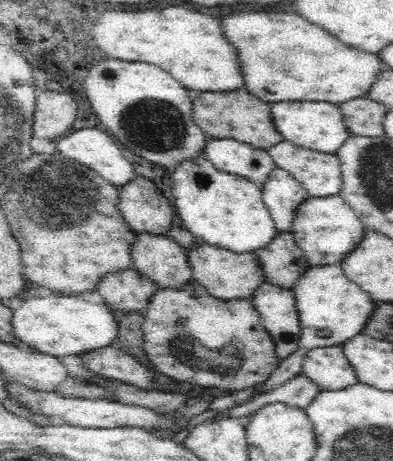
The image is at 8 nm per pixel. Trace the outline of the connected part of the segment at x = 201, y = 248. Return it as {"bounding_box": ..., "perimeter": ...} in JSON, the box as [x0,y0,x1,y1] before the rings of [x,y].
{"bounding_box":[185,240,265,300],"perimeter":[[[198,240],[192,250],[185,250],[195,283],[202,285],[216,298],[222,300],[250,299],[256,287],[265,281],[253,252],[238,254],[233,250],[210,246]]]}

